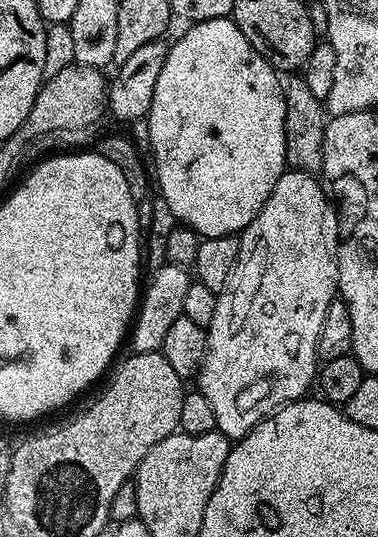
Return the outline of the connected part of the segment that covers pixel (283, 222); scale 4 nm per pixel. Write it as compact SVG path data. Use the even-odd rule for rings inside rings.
M286 170L278 178L270 198L266 198L262 210L258 210L258 214L252 219L250 226L245 228L240 236L240 253L238 254L236 268L232 271L232 277L228 285L223 292L217 295L214 322L210 322L210 326L206 329L208 333L208 349L206 350L204 365L200 367L198 373L198 381L200 380L198 390L202 394L206 394L206 399L214 410L216 431L228 437L229 441L232 442L241 440L259 420L263 420L266 416L271 416L276 409L283 408L284 405L292 403L293 400L301 399L307 393L304 391L311 384L313 387L314 381L318 376L318 357L316 355L318 330L322 330L322 318L326 318L326 306L330 306L330 302L337 299L338 296L336 249L339 248L342 239L342 217L337 205L330 199L325 185L319 179L316 181L316 179L315 175L295 170Z

